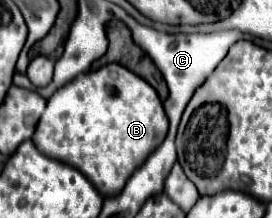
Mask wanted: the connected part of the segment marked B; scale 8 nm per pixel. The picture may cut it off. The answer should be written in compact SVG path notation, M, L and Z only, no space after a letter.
M107 63L97 71L77 75L49 97L33 143L47 157L79 169L103 197L111 197L163 143L167 127L169 119L155 89L123 65Z

